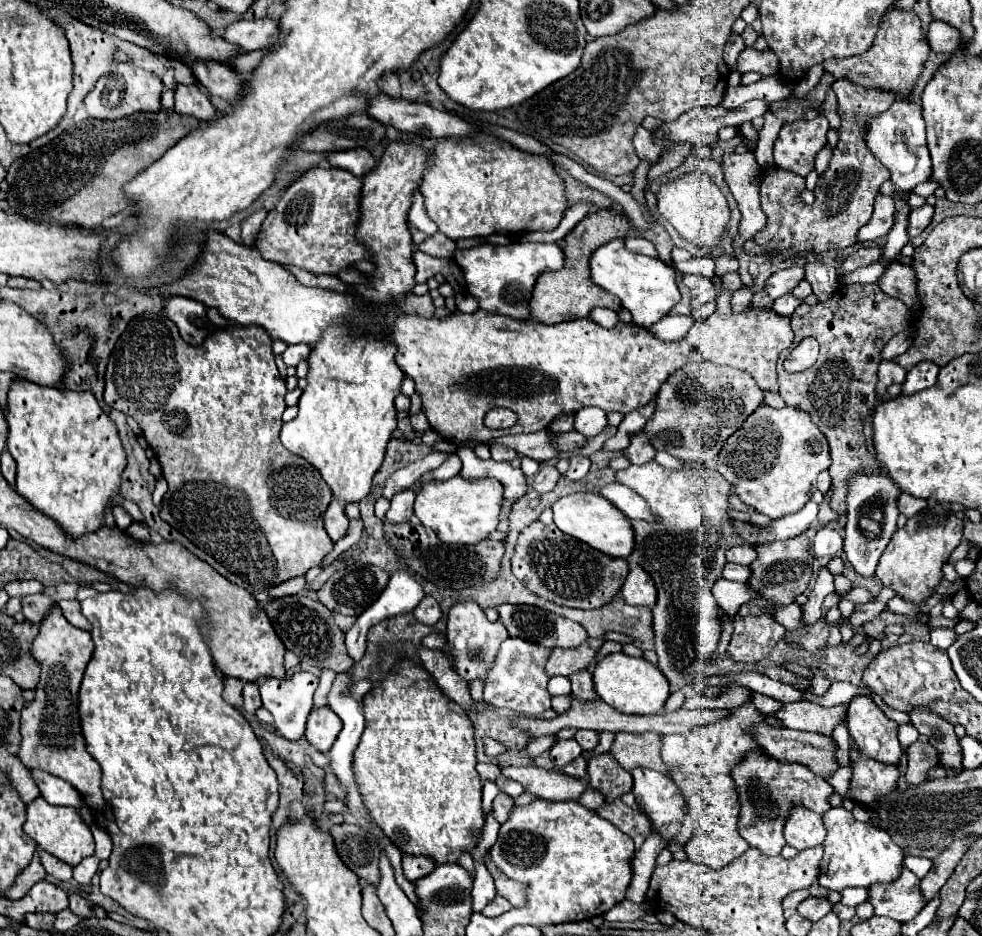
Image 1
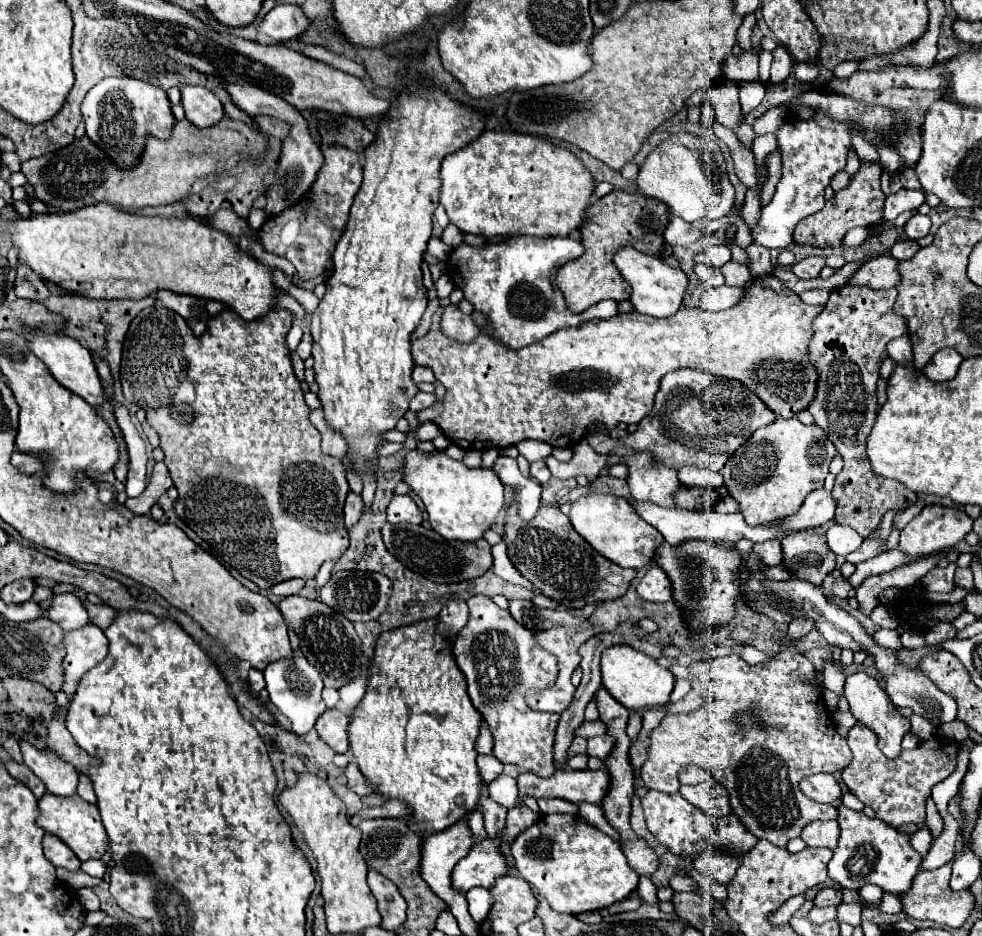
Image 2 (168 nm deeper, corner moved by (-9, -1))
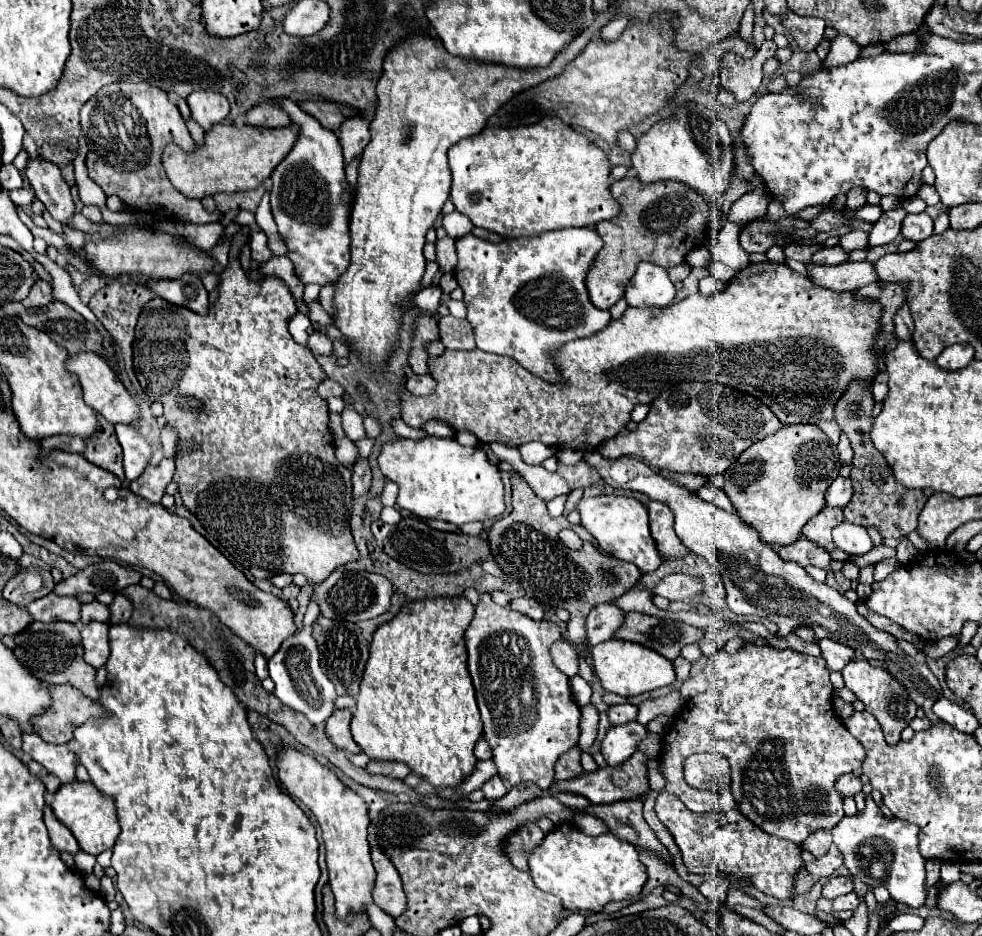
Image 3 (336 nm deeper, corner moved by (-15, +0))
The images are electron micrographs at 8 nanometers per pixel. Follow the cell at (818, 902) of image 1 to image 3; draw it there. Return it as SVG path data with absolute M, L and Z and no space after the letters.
M836 876L836 878L830 878L824 888L822 888L822 896L824 898L836 898L836 896L842 896L846 892L852 892L852 880L848 876Z

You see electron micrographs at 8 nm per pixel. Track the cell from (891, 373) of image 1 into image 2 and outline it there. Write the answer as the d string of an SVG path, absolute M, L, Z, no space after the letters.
M908 335L890 341L890 345L888 345L888 355L890 355L898 365L908 367L908 369L914 369L914 363L912 363L912 345L910 345Z

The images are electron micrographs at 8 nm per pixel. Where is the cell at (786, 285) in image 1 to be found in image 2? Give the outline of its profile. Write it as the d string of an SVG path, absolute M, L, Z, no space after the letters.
M806 257L794 263L794 275L798 279L816 279L824 267L824 257Z

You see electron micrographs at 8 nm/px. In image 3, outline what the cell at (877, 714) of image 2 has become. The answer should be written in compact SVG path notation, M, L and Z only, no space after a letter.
M866 658L850 660L842 668L842 676L844 676L846 688L850 688L858 696L858 700L862 700L866 704L866 710L878 720L886 742L888 744L898 744L900 742L900 732L910 724L910 720L916 716L916 710L918 710L916 702L912 702L906 688L886 668L872 666Z

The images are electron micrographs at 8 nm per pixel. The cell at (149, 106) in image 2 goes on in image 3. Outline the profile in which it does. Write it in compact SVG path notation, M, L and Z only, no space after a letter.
M118 82L104 86L82 106L80 120L82 134L88 142L88 176L106 192L106 196L116 194L132 210L162 210L164 216L176 216L184 224L208 224L220 220L218 212L206 212L200 200L186 198L170 184L166 176L162 166L164 148L176 142L182 150L192 152L196 144L186 128L184 118L168 100L164 90L146 82Z

